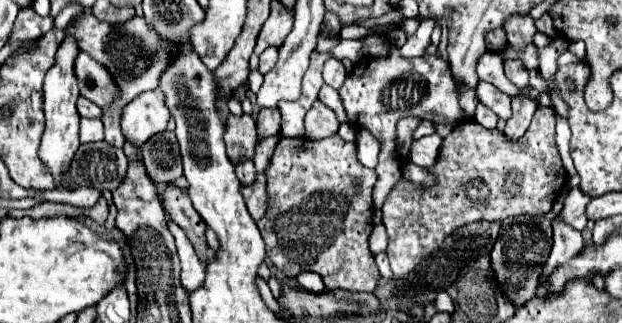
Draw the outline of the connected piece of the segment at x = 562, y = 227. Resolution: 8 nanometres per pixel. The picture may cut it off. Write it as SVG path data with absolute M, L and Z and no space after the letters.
M556 214L552 220L552 232L554 232L552 254L542 270L542 274L546 274L546 276L554 270L554 266L558 266L560 262L568 262L570 258L574 258L574 254L578 254L584 248L582 234L578 230L574 230L570 224L562 222L560 214Z

